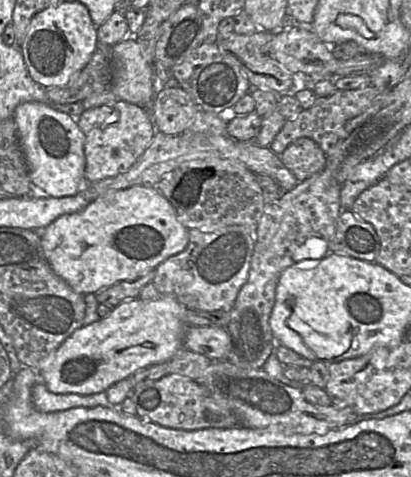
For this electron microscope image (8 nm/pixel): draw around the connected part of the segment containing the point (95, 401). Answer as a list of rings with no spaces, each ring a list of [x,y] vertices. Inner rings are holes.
[[[36,383],[31,390],[32,403],[36,410],[43,413],[65,411],[71,408],[93,408],[108,406],[106,391],[82,395],[82,394],[55,394],[50,392],[44,383]]]

